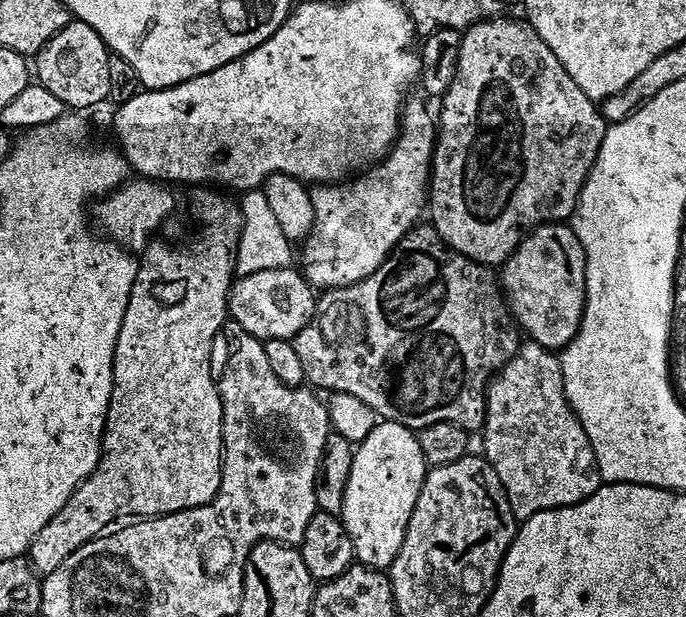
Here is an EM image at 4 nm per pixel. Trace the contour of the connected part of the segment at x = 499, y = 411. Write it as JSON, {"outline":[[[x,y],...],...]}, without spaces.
{"outline":[[[531,342],[521,343],[519,354],[492,377],[488,385],[488,413],[482,429],[483,436],[483,455],[494,466],[498,478],[502,478],[506,498],[517,521],[529,520],[534,518],[534,514],[542,514],[546,510],[581,504],[602,486],[594,446],[590,438],[586,438],[586,430],[570,406],[564,389],[560,356],[551,348]]]}

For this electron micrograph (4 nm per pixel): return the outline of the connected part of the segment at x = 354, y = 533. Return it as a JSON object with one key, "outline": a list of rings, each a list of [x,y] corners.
{"outline":[[[377,423],[370,436],[358,444],[355,453],[354,466],[350,466],[350,482],[346,486],[342,519],[350,534],[350,542],[354,542],[356,560],[366,568],[388,570],[400,556],[402,542],[406,542],[406,530],[410,526],[414,506],[418,506],[418,494],[422,494],[430,466],[422,454],[419,435],[401,424]]]}

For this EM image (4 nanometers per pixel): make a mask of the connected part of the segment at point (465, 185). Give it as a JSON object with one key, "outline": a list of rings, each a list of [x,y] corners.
{"outline":[[[504,19],[484,20],[462,35],[462,50],[458,54],[458,74],[450,90],[442,97],[441,104],[444,105],[441,106],[440,112],[438,108],[438,143],[430,177],[431,227],[435,228],[440,239],[455,252],[461,252],[466,258],[489,266],[507,264],[508,259],[518,250],[520,241],[533,228],[538,228],[542,224],[562,224],[571,221],[576,215],[580,195],[584,192],[592,167],[596,165],[596,159],[602,150],[602,142],[610,127],[597,101],[586,98],[585,92],[578,90],[578,82],[574,82],[570,74],[566,74],[566,66],[558,62],[558,54],[554,54],[554,50],[550,50],[550,46],[542,42],[542,38],[532,29],[531,24],[523,19]]]}

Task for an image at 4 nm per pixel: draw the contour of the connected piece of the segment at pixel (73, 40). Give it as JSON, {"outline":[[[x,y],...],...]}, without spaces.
{"outline":[[[79,22],[65,26],[34,58],[34,76],[51,90],[68,110],[96,108],[110,97],[110,58],[108,43],[94,29]]]}

